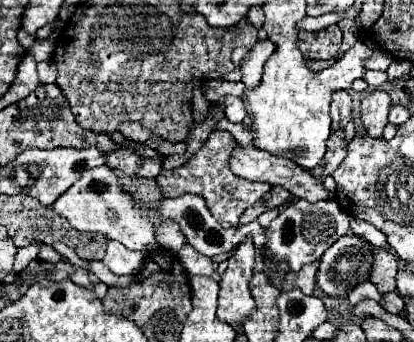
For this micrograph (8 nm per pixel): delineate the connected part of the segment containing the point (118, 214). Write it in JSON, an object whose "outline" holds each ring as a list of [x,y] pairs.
{"outline":[[[100,166],[96,170],[84,172],[82,178],[76,184],[72,184],[72,188],[64,192],[60,200],[52,204],[52,208],[56,210],[56,214],[64,214],[64,218],[68,218],[76,230],[100,232],[110,240],[122,242],[128,250],[148,252],[160,244],[154,238],[152,222],[146,216],[142,216],[134,204],[136,200],[120,190],[112,170],[108,166]]]}

